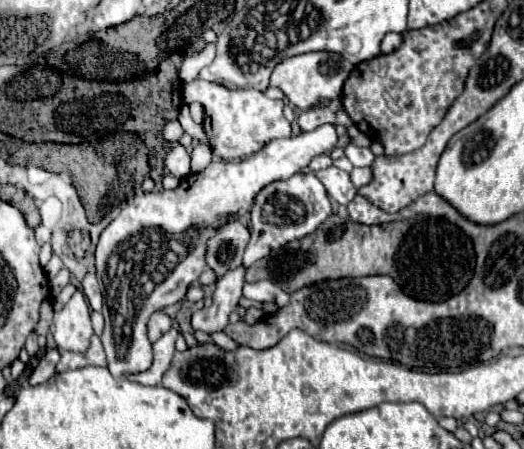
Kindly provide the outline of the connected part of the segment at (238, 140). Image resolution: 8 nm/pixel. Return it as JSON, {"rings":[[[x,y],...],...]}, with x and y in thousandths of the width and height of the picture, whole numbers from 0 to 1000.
{"rings":[[[370,178],[351,192],[351,223],[382,227],[389,236],[389,294],[405,343],[424,356],[450,356],[489,343],[515,312],[550,307],[557,298],[557,281],[538,254],[538,223],[515,223],[492,200],[435,200],[393,178]]]}

